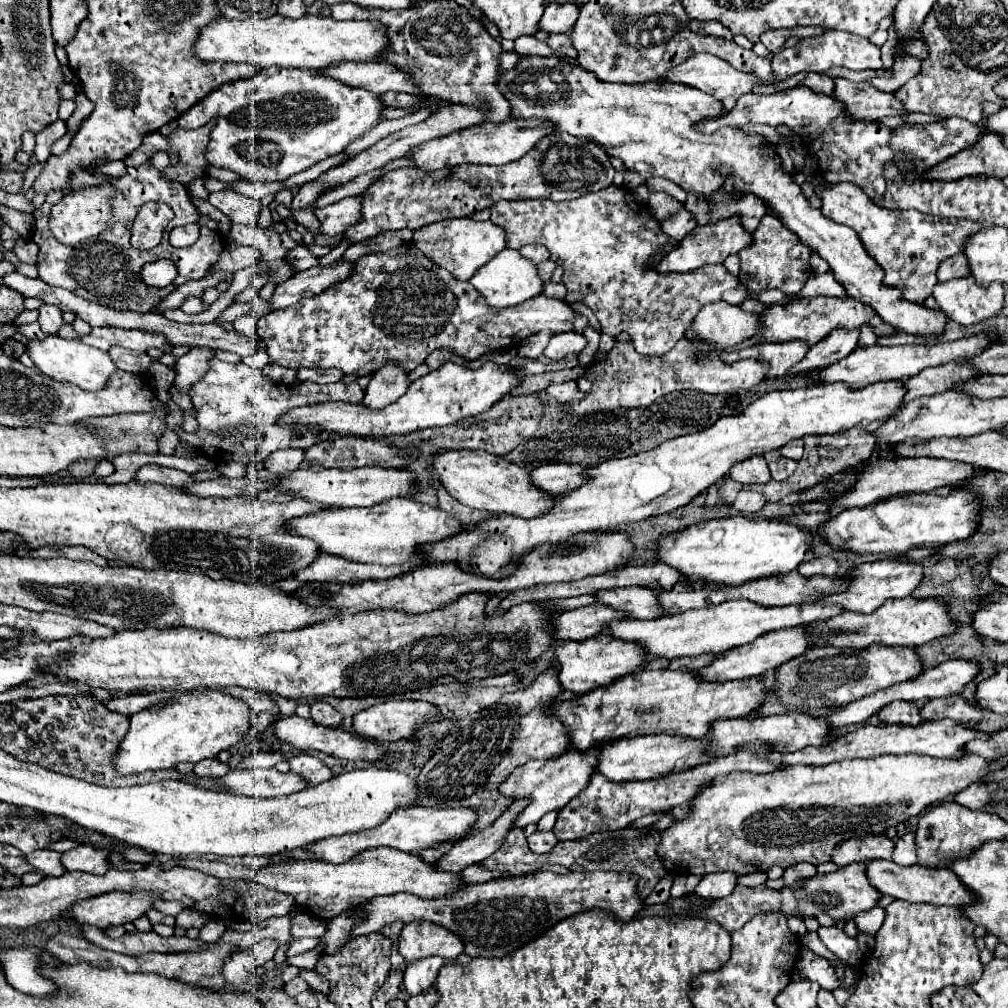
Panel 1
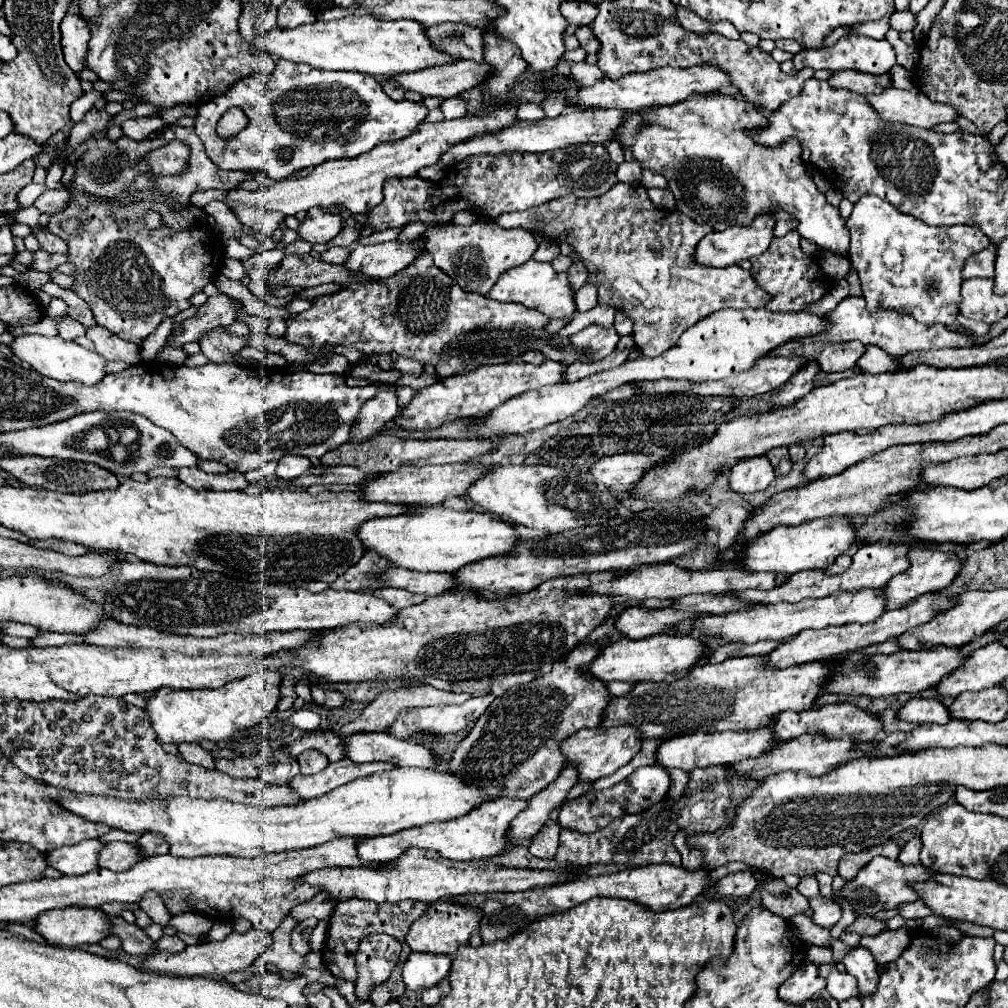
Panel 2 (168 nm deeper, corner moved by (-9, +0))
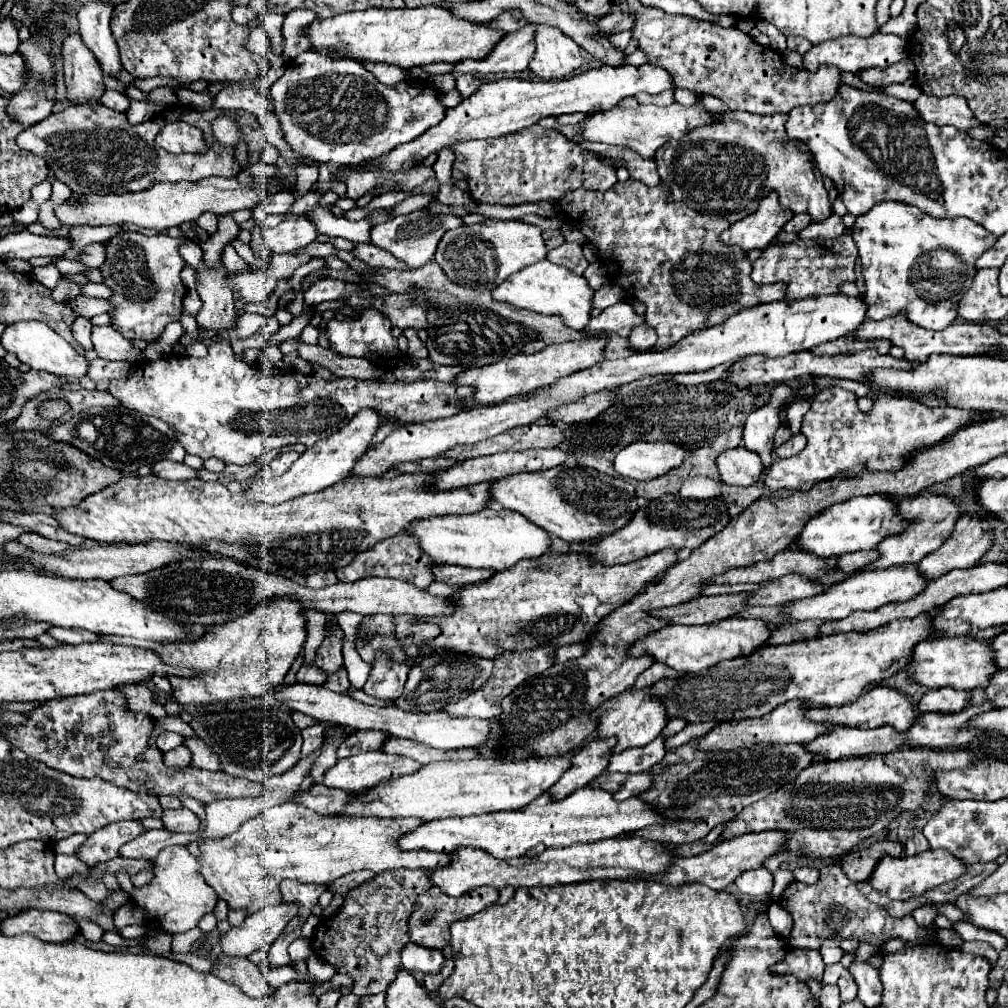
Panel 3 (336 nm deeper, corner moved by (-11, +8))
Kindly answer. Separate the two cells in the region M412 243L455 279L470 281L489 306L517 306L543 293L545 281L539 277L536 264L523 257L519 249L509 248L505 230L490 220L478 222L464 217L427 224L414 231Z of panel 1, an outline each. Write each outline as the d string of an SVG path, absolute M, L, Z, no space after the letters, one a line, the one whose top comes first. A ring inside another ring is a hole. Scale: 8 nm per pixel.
M470 217L446 219L427 224L414 231L412 243L432 262L461 281L471 281L479 268L485 266L489 260L494 259L494 256L498 256L499 252L508 247L503 228L492 224L490 220L478 222Z
M505 248L498 256L489 260L479 268L470 281L471 285L484 296L487 305L495 308L517 306L543 293L545 281L539 277L537 266L528 258L523 257L519 249Z

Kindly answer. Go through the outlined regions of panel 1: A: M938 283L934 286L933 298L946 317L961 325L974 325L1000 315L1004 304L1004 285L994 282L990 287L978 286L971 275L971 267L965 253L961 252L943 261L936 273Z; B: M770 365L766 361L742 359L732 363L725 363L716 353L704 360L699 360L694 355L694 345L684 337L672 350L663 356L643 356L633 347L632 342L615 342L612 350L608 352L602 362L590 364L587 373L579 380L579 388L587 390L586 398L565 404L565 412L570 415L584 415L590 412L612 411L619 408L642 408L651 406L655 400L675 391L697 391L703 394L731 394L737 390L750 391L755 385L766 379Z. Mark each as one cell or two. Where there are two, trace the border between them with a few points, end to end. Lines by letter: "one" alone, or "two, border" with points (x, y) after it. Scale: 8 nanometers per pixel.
A: two, border (970, 275), (954, 278), (938, 283)
B: one

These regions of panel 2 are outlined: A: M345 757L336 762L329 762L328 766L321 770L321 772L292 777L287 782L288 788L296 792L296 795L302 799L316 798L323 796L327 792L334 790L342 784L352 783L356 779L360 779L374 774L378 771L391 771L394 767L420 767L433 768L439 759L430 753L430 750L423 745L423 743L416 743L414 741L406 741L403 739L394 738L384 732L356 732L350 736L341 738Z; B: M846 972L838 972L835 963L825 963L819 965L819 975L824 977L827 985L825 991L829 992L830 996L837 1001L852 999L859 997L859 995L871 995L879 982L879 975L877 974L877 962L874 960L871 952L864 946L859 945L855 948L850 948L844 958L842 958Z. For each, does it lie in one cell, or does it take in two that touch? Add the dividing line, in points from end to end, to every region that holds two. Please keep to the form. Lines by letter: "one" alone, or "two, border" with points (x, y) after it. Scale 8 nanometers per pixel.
A: two, border (345, 757), (357, 762), (388, 761), (395, 766)
B: two, border (847, 970), (849, 974), (856, 978), (856, 987), (859, 994)

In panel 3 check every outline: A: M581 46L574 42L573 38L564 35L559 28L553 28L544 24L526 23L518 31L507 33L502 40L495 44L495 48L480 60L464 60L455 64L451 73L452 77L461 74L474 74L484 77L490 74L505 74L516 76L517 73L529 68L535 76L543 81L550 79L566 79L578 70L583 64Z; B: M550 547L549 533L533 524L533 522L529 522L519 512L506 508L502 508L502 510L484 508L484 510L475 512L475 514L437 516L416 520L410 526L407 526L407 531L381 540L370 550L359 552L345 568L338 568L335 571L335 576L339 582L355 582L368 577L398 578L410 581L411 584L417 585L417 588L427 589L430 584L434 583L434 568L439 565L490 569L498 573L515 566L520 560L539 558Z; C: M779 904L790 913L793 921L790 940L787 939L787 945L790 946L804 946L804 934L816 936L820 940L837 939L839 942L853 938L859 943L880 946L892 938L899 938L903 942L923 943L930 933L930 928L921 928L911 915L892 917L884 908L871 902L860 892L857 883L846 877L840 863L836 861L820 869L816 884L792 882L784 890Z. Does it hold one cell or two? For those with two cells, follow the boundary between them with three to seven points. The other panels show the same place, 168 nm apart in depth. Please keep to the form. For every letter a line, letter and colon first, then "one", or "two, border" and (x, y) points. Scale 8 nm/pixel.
A: two, border (537, 24), (534, 33), (534, 52), (528, 63), (529, 67)
B: two, border (406, 531), (418, 541), (421, 549), (439, 564)
C: one

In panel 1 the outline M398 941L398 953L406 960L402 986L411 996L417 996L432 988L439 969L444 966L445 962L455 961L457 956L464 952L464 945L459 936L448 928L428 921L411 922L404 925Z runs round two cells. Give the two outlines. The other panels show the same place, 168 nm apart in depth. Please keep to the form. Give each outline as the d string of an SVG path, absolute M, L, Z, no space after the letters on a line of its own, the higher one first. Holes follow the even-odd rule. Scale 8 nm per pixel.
M428 921L404 925L398 941L398 953L406 961L422 960L431 956L455 961L464 952L459 936L448 928Z
M439 956L427 957L427 959L406 961L403 973L403 982L406 992L411 996L417 996L427 989L432 988L445 959Z

